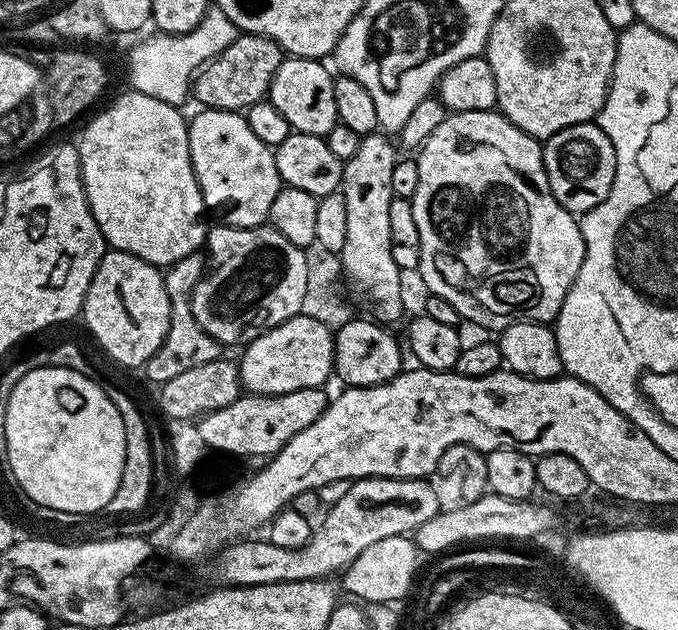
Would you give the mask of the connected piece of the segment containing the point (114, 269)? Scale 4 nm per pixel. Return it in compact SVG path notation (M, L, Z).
M105 251L84 296L82 317L112 360L139 369L156 353L170 330L170 298L159 267L129 252Z

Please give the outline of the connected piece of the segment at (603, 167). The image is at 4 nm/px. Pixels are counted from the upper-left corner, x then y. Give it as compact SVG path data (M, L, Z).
M599 123L575 124L558 134L547 137L542 144L544 169L554 198L567 212L583 214L610 194L610 186L616 173L616 155L610 138L601 130Z

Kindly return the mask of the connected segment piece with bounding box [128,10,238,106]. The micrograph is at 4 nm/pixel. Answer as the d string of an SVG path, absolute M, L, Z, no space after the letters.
M210 10L198 22L194 30L186 34L169 36L167 34L155 34L148 36L141 44L132 48L128 56L128 80L131 91L141 92L150 98L158 98L167 104L183 105L184 99L189 99L190 85L194 77L209 60L213 60L230 42L236 39L238 30L218 10Z

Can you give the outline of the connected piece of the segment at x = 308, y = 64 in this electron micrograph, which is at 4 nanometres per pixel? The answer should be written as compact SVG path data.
M285 58L274 74L267 99L272 101L278 114L286 118L293 132L326 137L338 122L338 102L334 100L336 81L326 65L319 60Z

